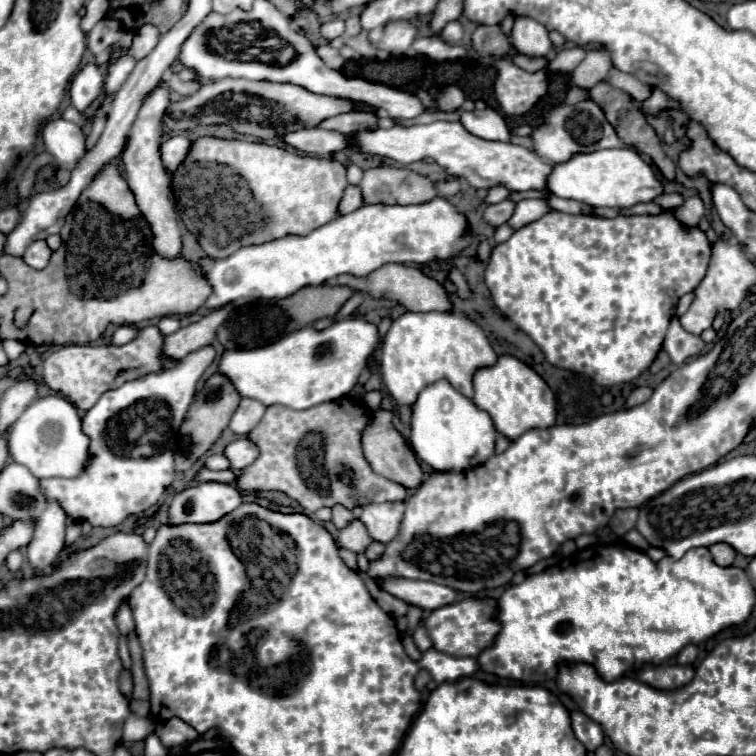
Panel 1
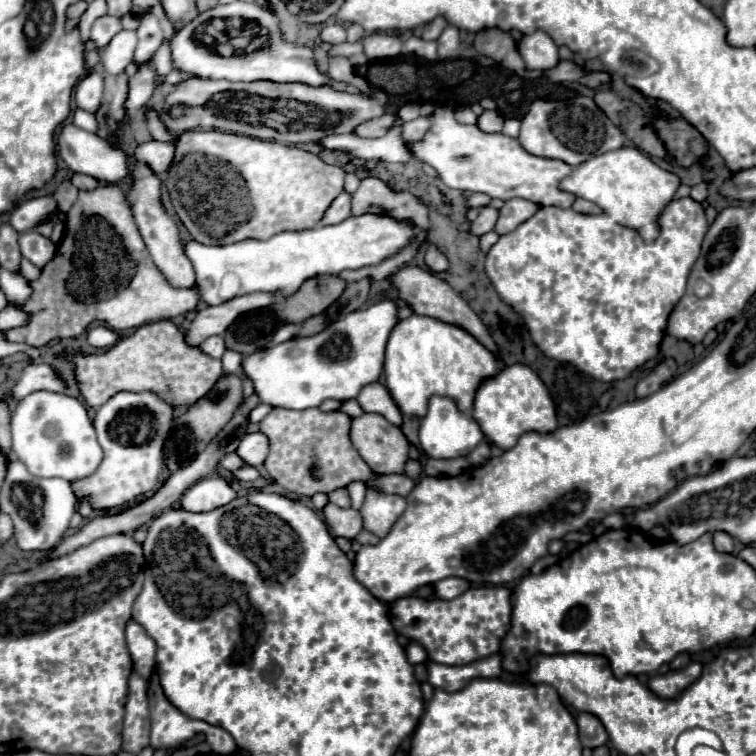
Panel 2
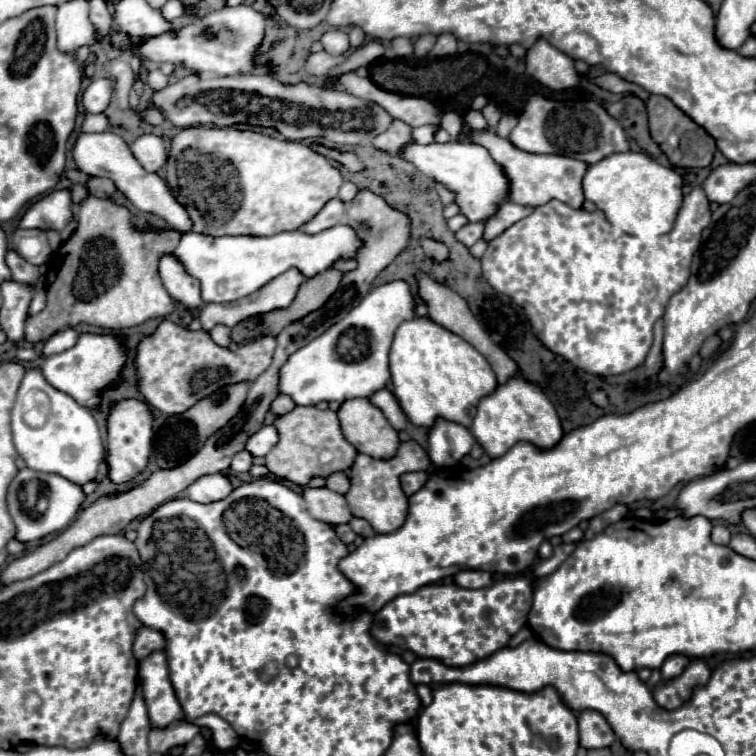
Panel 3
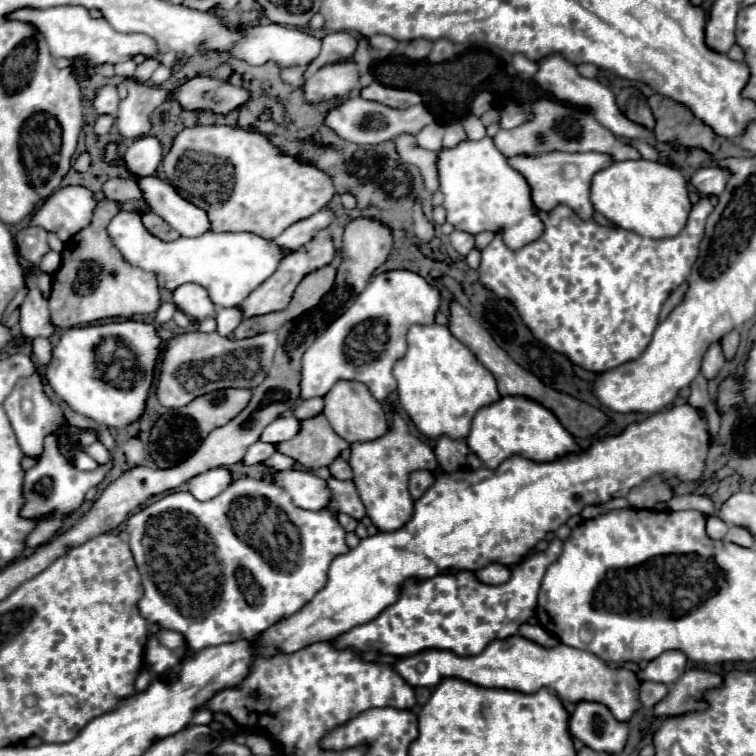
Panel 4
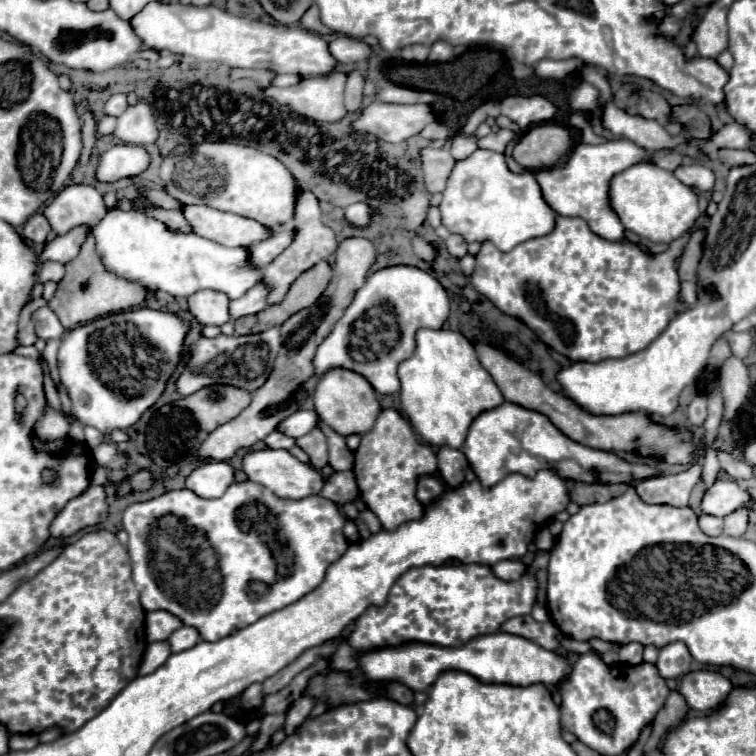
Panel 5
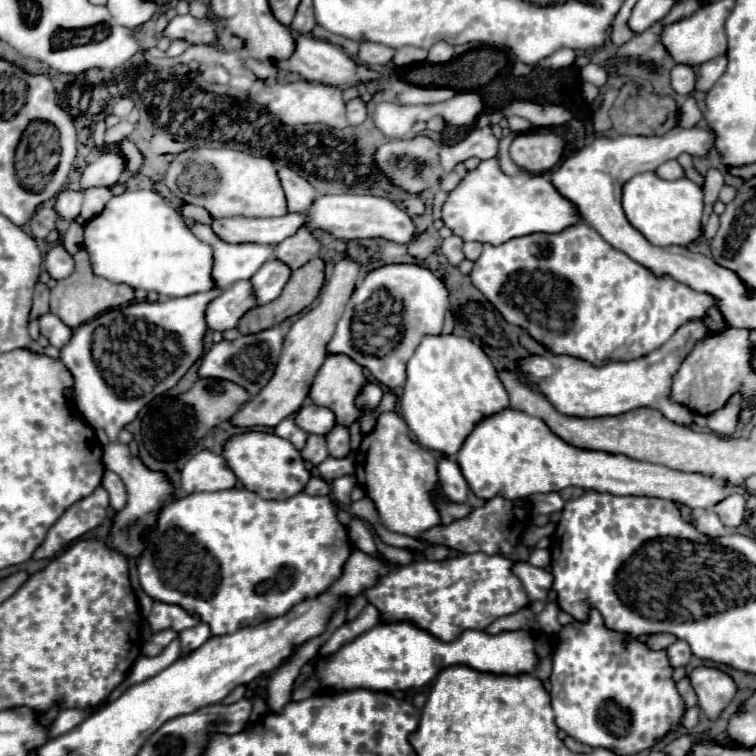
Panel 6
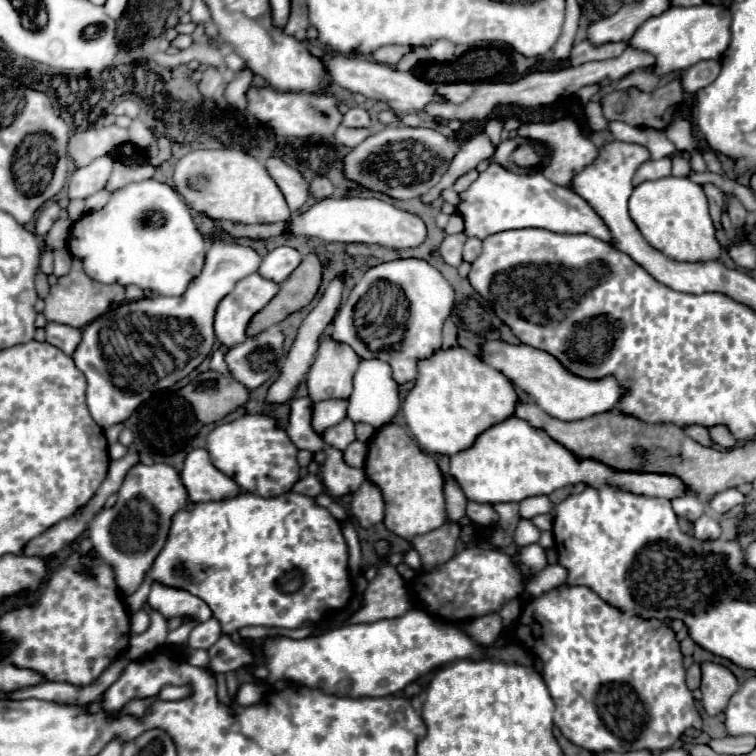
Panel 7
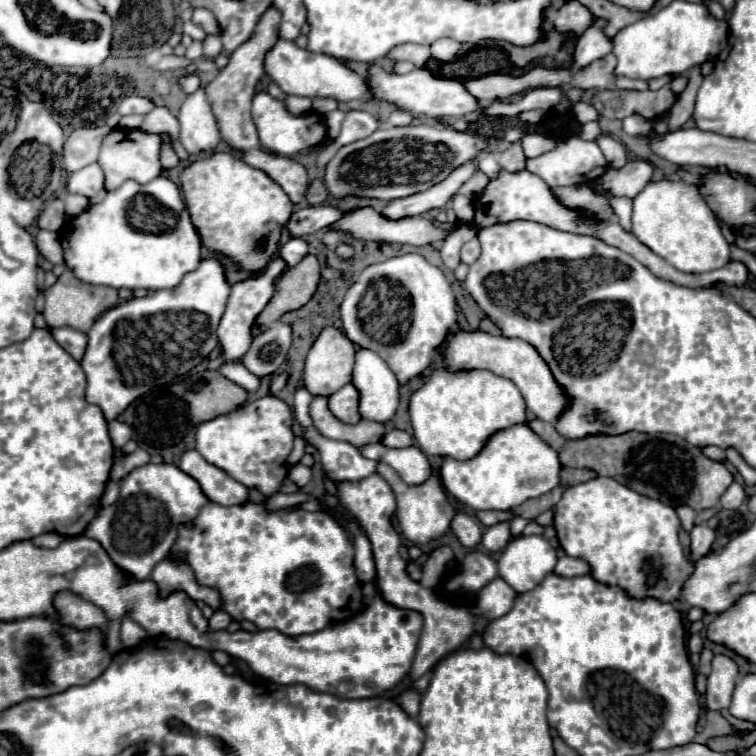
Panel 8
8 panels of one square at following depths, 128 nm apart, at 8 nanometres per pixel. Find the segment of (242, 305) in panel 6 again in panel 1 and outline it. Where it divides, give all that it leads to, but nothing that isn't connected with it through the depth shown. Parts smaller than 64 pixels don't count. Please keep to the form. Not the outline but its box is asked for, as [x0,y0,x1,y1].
[122,86,182,258]

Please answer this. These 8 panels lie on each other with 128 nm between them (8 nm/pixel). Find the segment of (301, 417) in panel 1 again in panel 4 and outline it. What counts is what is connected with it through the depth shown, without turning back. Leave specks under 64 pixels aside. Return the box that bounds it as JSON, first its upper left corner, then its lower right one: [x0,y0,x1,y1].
[278,414,434,500]

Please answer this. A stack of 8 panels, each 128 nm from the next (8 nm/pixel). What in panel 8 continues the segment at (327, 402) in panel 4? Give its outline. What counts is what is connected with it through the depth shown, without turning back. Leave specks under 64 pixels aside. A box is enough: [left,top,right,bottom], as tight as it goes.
[302,326,356,396]

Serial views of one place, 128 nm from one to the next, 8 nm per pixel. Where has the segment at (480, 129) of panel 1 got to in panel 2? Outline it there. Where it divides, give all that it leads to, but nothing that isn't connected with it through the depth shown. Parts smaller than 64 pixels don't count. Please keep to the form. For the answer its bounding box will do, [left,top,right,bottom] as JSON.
[478,110,504,132]

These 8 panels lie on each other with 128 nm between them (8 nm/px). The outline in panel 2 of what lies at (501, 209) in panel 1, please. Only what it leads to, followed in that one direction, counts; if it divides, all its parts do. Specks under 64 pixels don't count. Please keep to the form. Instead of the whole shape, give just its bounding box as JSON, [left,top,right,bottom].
[470,206,498,236]

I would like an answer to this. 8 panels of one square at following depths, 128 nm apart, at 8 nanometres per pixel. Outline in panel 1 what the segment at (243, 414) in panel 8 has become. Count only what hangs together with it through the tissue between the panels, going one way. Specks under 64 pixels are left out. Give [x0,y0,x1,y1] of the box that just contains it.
[338,520,372,552]

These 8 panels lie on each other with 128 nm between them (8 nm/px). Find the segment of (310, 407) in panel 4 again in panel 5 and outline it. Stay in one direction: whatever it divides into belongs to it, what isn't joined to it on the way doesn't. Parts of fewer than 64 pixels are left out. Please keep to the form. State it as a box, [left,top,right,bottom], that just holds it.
[320,424,354,472]

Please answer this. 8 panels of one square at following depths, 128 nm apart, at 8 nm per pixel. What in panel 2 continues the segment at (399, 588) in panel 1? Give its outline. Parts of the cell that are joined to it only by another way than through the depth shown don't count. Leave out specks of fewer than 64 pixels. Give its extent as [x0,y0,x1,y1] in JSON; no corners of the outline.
[434,576,470,598]

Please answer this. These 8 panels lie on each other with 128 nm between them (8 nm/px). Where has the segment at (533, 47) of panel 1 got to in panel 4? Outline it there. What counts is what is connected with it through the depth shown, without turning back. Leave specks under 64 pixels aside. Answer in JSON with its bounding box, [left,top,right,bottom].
[534,54,652,138]

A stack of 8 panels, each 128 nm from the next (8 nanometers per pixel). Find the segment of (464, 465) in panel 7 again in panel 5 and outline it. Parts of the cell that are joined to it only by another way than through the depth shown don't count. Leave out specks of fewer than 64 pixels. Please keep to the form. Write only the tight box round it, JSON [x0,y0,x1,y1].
[462,402,748,516]

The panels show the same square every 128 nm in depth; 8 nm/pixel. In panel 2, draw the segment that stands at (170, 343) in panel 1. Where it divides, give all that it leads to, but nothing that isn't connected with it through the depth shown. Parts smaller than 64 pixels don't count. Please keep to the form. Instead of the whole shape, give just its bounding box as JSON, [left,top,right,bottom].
[186,292,276,346]

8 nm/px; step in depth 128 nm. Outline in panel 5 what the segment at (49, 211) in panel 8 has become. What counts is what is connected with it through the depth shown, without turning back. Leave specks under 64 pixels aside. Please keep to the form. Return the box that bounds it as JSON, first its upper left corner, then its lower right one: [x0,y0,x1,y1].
[22,212,50,242]

